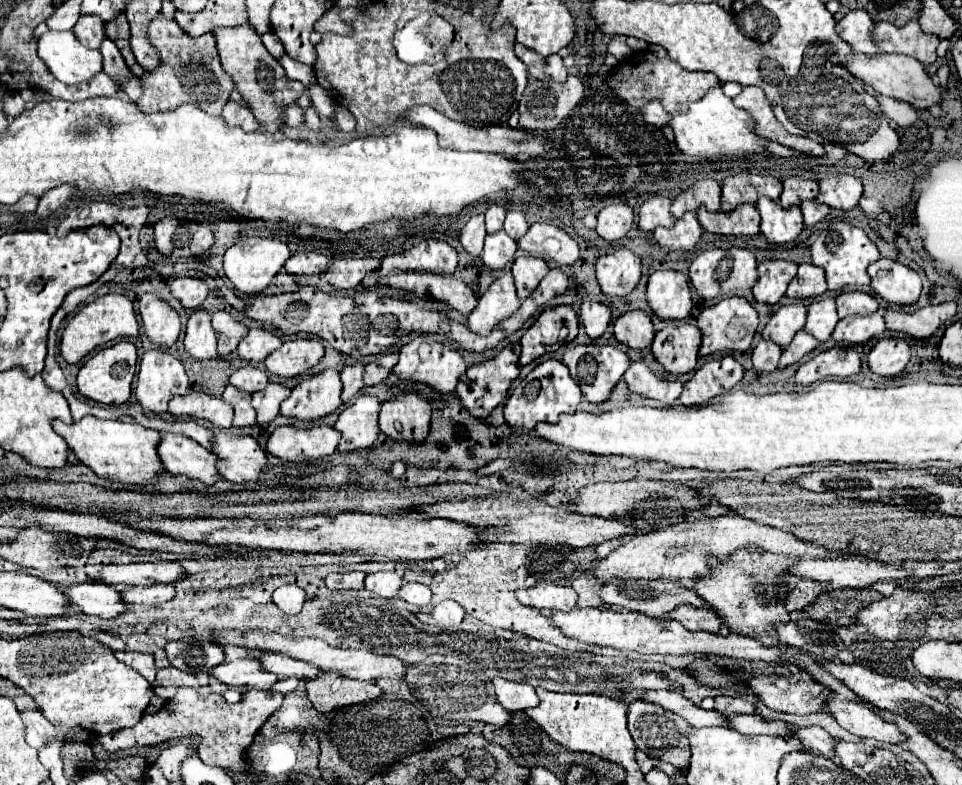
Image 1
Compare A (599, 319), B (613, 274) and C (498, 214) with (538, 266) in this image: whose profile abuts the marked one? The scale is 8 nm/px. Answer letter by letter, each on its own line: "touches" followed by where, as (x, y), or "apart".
A: apart
B: apart
C: apart

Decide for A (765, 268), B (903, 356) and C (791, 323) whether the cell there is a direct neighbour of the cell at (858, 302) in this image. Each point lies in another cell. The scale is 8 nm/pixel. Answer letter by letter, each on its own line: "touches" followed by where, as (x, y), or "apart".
A: apart
B: apart
C: apart

